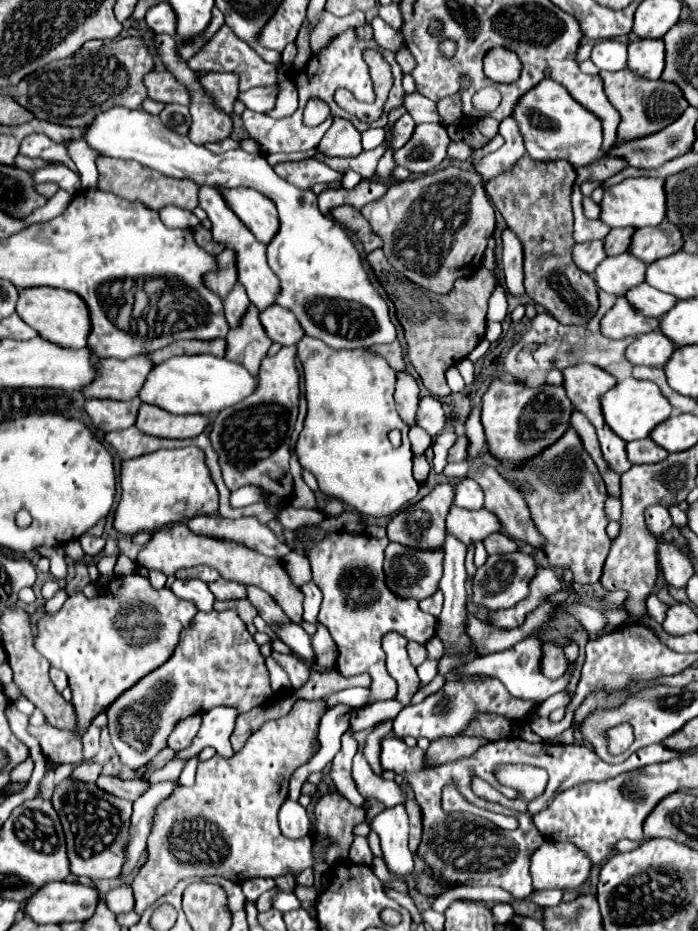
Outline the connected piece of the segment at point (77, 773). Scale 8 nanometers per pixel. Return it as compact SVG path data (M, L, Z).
M82 761L80 765L76 765L72 777L74 779L80 779L80 781L88 781L88 783L94 783L98 779L102 771L102 765L96 763L96 761Z

